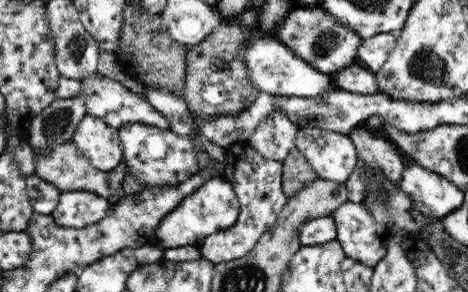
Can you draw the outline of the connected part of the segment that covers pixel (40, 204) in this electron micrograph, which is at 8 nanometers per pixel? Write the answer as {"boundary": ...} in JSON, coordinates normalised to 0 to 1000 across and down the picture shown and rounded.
{"boundary":[[[77,592],[53,603],[53,616],[71,723],[94,736],[109,733],[126,699],[132,654]]]}

